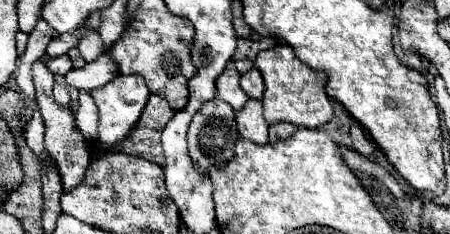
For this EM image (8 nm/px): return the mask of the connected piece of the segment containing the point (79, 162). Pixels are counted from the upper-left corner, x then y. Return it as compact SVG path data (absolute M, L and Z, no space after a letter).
M41 60L33 62L31 66L31 74L33 74L33 82L35 82L35 90L37 90L37 106L39 112L43 116L45 122L45 150L51 154L51 158L55 160L57 168L59 168L59 176L61 176L61 184L63 184L63 192L73 190L75 186L79 186L85 178L85 170L89 166L89 158L91 158L91 144L81 136L77 122L71 114L69 108L59 108L51 96L53 90L53 74L45 68L45 64Z

